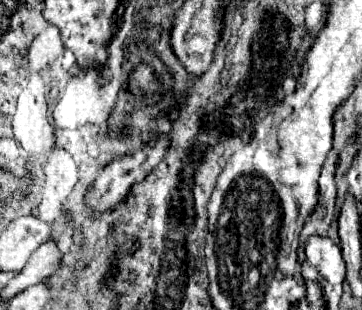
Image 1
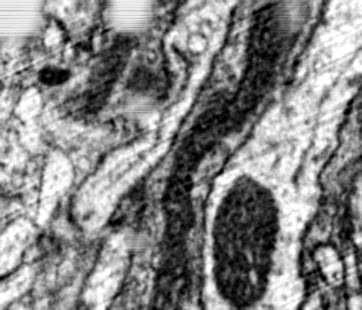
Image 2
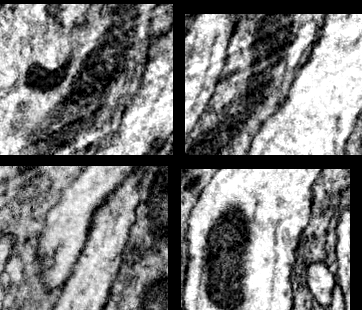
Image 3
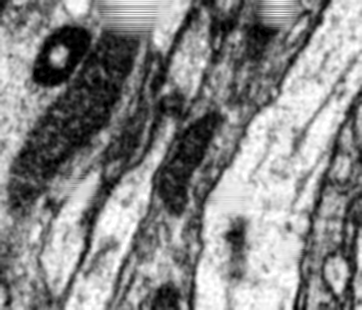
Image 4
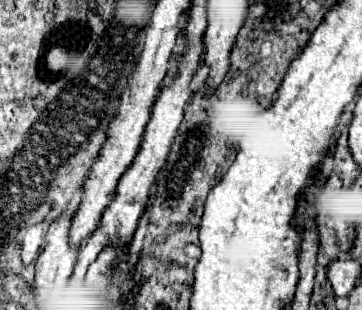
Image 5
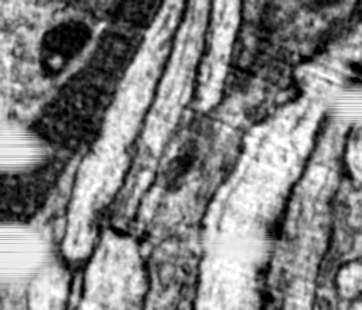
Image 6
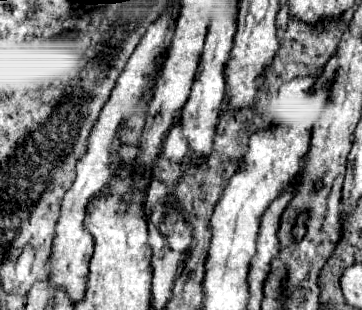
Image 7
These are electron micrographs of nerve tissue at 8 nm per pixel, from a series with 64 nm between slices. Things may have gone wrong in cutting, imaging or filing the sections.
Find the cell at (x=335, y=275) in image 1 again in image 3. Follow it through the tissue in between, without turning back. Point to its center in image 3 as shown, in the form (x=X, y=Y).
(x=321, y=281)

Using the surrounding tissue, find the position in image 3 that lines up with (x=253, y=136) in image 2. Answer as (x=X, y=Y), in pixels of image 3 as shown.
(x=257, y=150)

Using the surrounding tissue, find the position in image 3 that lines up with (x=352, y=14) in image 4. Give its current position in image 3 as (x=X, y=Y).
(x=356, y=28)

